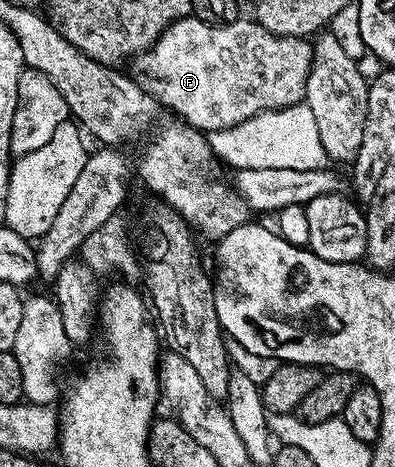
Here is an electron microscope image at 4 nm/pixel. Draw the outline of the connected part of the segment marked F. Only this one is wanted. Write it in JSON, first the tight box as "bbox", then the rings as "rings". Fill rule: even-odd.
{"bbox":[132,16,313,131],"rings":[[[187,16],[180,17],[179,20],[169,25],[163,31],[163,35],[159,38],[152,47],[145,50],[140,57],[132,62],[132,72],[135,74],[135,80],[145,92],[151,94],[156,99],[158,106],[171,109],[178,113],[180,120],[186,125],[192,125],[193,128],[202,131],[212,131],[215,129],[226,129],[227,127],[235,127],[239,123],[243,123],[247,119],[251,119],[255,115],[259,115],[268,109],[286,109],[292,105],[299,105],[304,102],[305,88],[307,87],[307,79],[309,72],[313,66],[313,46],[306,38],[303,37],[280,37],[271,31],[267,31],[261,25],[258,25],[256,20],[238,19],[232,21],[229,25],[209,25],[206,21],[200,21],[198,17]]]}

